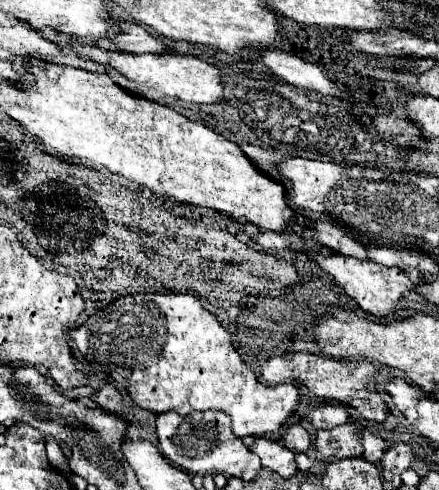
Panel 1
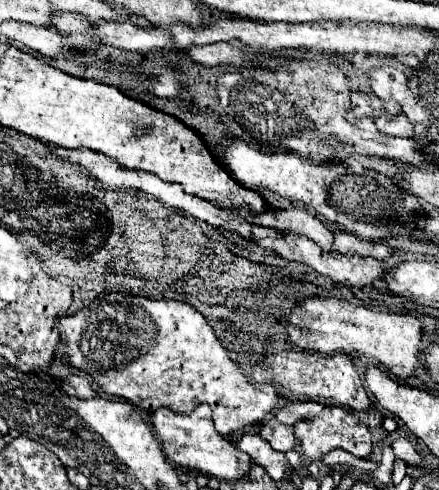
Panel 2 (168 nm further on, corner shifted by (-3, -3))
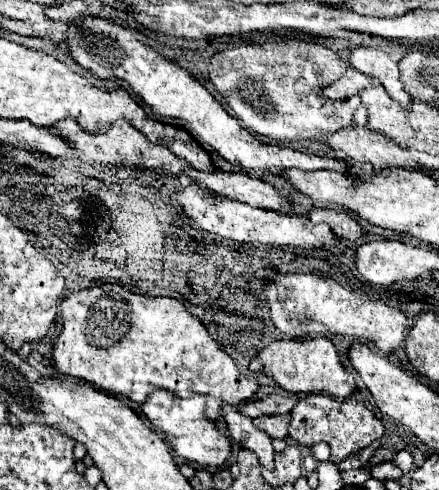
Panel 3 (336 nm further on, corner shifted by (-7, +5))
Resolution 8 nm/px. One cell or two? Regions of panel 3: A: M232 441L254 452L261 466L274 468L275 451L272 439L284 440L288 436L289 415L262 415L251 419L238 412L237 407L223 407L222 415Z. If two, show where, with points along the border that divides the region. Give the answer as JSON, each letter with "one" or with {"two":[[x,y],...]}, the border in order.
{"A":{"two":[[252,419],[252,424],[255,427],[265,431],[273,438]]}}

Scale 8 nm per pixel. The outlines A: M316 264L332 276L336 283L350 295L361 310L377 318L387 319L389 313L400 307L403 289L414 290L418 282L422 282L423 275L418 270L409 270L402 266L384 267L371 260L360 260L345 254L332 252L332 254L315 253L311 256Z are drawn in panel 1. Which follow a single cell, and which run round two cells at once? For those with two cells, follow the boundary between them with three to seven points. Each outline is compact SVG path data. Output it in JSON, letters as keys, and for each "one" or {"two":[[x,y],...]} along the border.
{"A":"one"}

